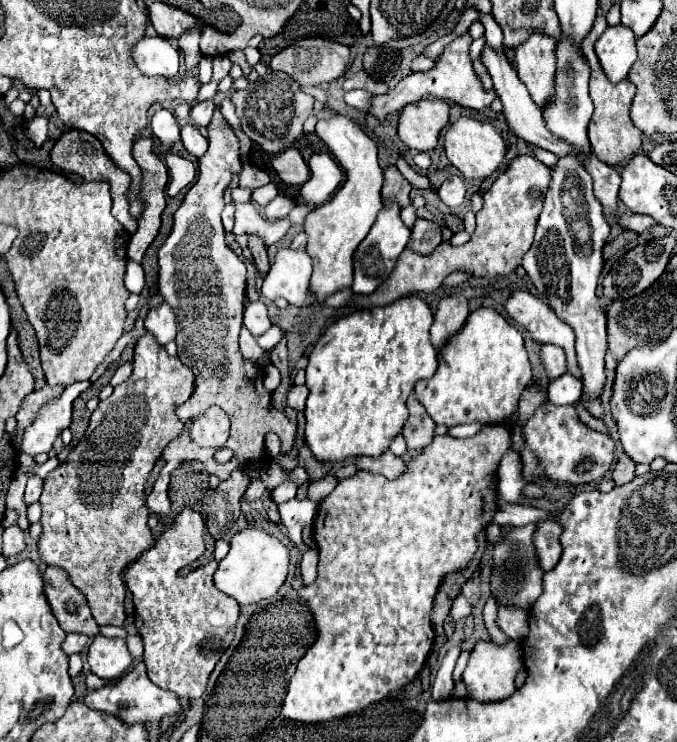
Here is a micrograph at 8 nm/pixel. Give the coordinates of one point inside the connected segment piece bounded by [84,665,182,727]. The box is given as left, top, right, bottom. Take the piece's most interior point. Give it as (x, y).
(134, 699)

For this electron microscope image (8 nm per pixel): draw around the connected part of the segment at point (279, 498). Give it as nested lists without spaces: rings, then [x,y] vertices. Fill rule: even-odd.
[[[282,483],[280,487],[276,487],[272,491],[272,501],[276,505],[282,505],[282,503],[286,503],[290,499],[294,499],[294,487],[292,487],[292,483]]]

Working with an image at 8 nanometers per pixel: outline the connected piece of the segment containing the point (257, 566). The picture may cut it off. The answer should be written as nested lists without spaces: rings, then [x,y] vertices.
[[[250,527],[242,529],[230,539],[230,551],[218,563],[218,569],[214,573],[214,585],[220,593],[226,593],[240,605],[252,605],[276,595],[286,575],[288,575],[288,549],[274,535]]]

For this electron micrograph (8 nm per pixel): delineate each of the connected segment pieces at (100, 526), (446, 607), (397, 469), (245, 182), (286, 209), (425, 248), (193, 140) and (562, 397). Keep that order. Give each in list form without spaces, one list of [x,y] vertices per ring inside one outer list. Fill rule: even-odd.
[[[144,335],[138,345],[136,345],[136,353],[134,353],[134,371],[132,375],[128,377],[128,381],[124,381],[122,385],[118,385],[114,389],[114,393],[106,399],[106,401],[100,401],[98,409],[92,413],[92,419],[90,419],[90,425],[82,437],[82,441],[68,453],[66,461],[62,465],[58,465],[46,479],[44,479],[44,491],[42,491],[42,497],[40,497],[40,503],[42,503],[42,517],[40,517],[40,523],[42,523],[42,535],[40,535],[40,541],[38,541],[38,549],[40,549],[40,557],[46,565],[56,565],[56,567],[62,567],[72,583],[86,595],[88,599],[88,605],[90,605],[90,611],[92,611],[92,617],[96,619],[98,625],[118,625],[122,627],[124,619],[126,619],[126,613],[124,613],[124,597],[126,597],[126,585],[124,585],[124,577],[122,573],[126,571],[126,567],[130,563],[136,561],[136,557],[140,557],[146,549],[152,547],[152,531],[148,527],[148,507],[144,503],[144,487],[146,487],[146,481],[148,481],[148,475],[154,467],[154,463],[160,459],[164,447],[174,441],[176,437],[180,437],[180,433],[186,429],[186,425],[174,415],[174,405],[176,403],[184,403],[190,395],[194,393],[194,373],[178,359],[178,357],[170,357],[166,353],[166,349],[158,347],[154,337],[152,335]]]
[[[442,591],[436,595],[433,601],[433,608],[431,613],[431,621],[434,627],[436,636],[444,633],[444,621],[451,608],[452,600]]]
[[[384,451],[380,457],[358,457],[354,459],[354,465],[362,471],[384,475],[386,479],[396,479],[404,471],[404,461],[396,457],[392,451]]]
[[[243,163],[242,171],[240,171],[240,187],[246,187],[246,189],[254,191],[254,189],[268,185],[270,181],[271,177],[267,172],[250,163]]]
[[[278,195],[276,199],[272,199],[268,205],[264,205],[260,209],[262,217],[266,219],[280,219],[280,217],[286,217],[286,213],[290,213],[290,209],[294,207],[296,203],[284,195]]]
[[[418,219],[412,229],[412,239],[408,243],[408,249],[412,249],[418,255],[432,253],[442,243],[442,229],[426,219]]]
[[[186,123],[182,127],[182,143],[184,143],[186,151],[196,159],[200,159],[208,149],[208,139],[190,123]]]
[[[564,373],[548,387],[548,399],[556,405],[572,405],[580,399],[580,395],[582,395],[582,381],[572,373]]]

